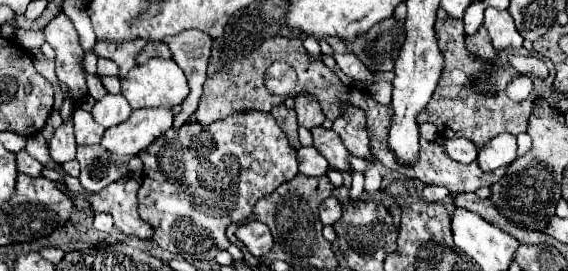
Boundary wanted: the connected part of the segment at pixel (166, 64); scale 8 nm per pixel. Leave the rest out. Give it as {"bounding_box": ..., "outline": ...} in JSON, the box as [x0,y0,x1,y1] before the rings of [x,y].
{"bounding_box":[121,58,189,108],"outline":[[[151,58],[147,64],[133,68],[121,82],[121,94],[127,98],[131,108],[173,108],[175,104],[183,104],[189,92],[185,72],[175,64],[175,60],[165,58]]]}

